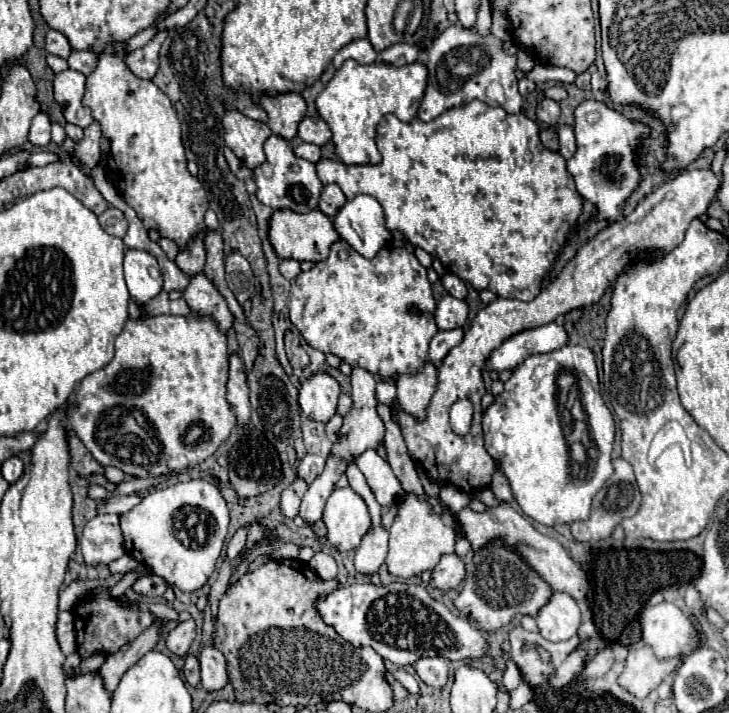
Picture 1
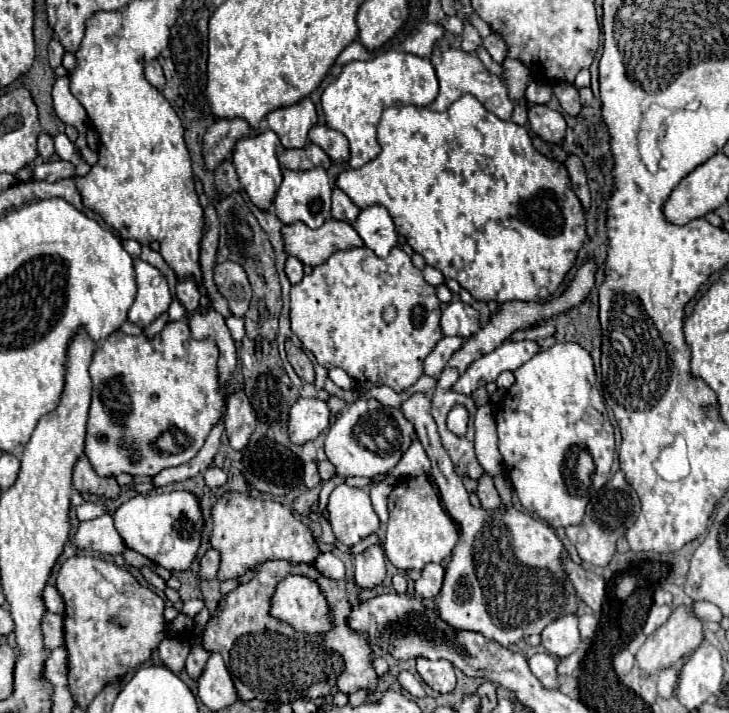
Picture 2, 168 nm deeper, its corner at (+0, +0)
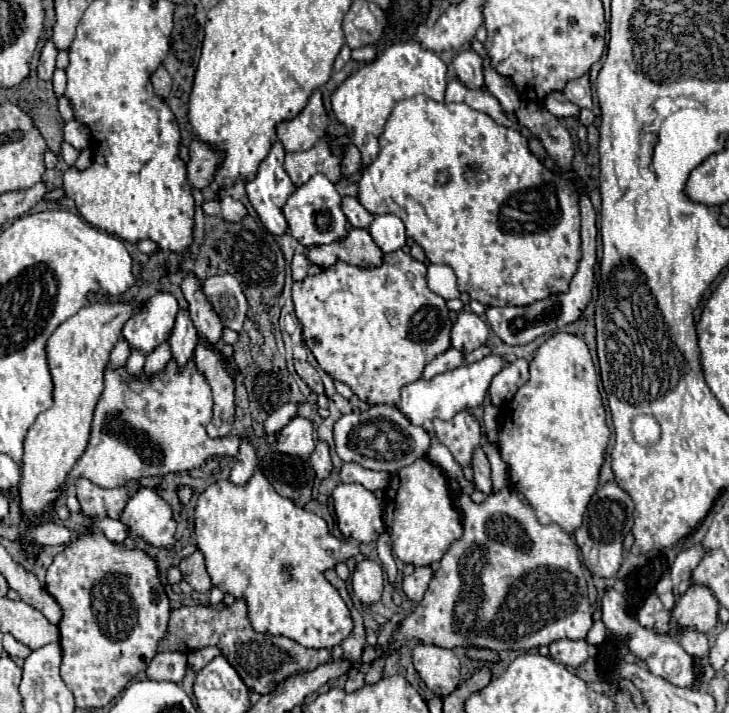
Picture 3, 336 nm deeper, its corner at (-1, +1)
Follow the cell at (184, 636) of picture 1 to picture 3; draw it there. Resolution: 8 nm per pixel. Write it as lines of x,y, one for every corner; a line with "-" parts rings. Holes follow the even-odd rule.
178,651
158,653
146,669
146,677
152,681
180,683
184,673
186,673
186,655

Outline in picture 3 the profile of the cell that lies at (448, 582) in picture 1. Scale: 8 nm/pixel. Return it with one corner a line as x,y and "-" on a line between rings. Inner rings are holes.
418,567
412,575
404,577
402,591
406,593
408,599
420,601
424,597
424,591
428,589
428,583
432,579
432,569
430,567

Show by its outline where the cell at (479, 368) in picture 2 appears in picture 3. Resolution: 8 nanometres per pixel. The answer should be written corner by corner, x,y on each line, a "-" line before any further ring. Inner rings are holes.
488,355
478,363
472,363
470,367
458,367
456,371
448,371
442,375
436,375
430,381
414,381
402,387
400,391
400,401
398,401
398,409
412,421
412,425
426,425
428,421
432,421
434,417
442,419
442,421
450,421
458,411
462,409
472,409
482,405
490,381
496,373
500,373
504,367
504,359
502,357
494,357

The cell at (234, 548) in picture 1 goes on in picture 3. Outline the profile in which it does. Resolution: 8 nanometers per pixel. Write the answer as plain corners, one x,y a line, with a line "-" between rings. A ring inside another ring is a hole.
196,551
188,559
184,559
180,563
180,571
182,571
184,579
194,587
194,591
208,593
212,589
212,579
210,579
210,575
206,571
204,555
200,551

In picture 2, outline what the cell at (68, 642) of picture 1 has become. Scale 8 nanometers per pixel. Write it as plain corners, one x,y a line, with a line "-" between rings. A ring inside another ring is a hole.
47,612
43,618
43,636
45,636
45,648
47,650
55,650
59,646
65,644
65,630
63,630
63,616
61,614
51,614

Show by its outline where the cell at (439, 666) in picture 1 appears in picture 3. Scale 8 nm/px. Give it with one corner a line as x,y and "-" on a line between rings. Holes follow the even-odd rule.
418,643
412,649
412,665
426,683
426,687
438,695
450,695
460,681
460,659
454,651

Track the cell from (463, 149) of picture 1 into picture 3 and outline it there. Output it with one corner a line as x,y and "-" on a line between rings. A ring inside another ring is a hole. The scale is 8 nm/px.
416,95
412,99
400,101
386,127
380,135
380,155
364,169
362,179
358,183
358,199
356,197
344,197
342,199
342,211
348,217
352,227
368,229
374,215
382,213
394,213
398,215
406,225
406,235
412,237
428,255
430,263
448,265
456,273
458,289
466,291
472,299
480,301
484,307
506,307
506,305
530,305
534,301
546,299
550,295
558,295
568,291
570,279
574,277
580,261
580,205
578,205
578,193
572,181
566,181
564,177
554,173
554,195
552,195
552,171
548,171
528,149
528,141
520,131
508,129
504,125
498,125
492,117
486,113
470,109
466,103
438,103
424,95

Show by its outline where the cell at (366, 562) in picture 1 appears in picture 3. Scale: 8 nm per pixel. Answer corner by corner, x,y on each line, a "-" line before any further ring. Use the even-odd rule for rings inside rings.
372,559
360,561
356,565
354,573
352,573
352,589
354,589
354,595
364,605
372,605
372,603
380,601
382,587
384,587
382,567
376,561
372,561

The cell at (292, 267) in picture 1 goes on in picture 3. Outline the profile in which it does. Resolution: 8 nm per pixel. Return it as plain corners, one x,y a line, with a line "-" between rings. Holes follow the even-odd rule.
296,249
294,259
292,259
292,277
294,277
294,281
302,281
306,277
308,265
310,265
310,261
308,261
306,253
302,249

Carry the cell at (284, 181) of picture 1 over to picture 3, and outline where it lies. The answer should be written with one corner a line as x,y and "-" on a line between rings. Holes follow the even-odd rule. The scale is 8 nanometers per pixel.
314,175
308,183
298,187
286,201
284,205
284,215
290,227
290,235
298,239
300,245
304,247
318,247
318,245
328,245
342,241
350,229
346,215
342,213
342,197
338,195
334,183
326,175

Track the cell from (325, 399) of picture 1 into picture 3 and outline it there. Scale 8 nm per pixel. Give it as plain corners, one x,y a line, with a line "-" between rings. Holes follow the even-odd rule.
294,417
278,435
276,451
292,457
308,457
314,451
314,427
304,417

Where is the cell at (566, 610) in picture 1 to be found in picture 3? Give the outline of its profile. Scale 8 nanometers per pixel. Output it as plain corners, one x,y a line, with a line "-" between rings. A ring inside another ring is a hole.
562,639
550,645
550,657
560,661
566,667
580,667
588,659
588,643
582,641
572,641
572,639

